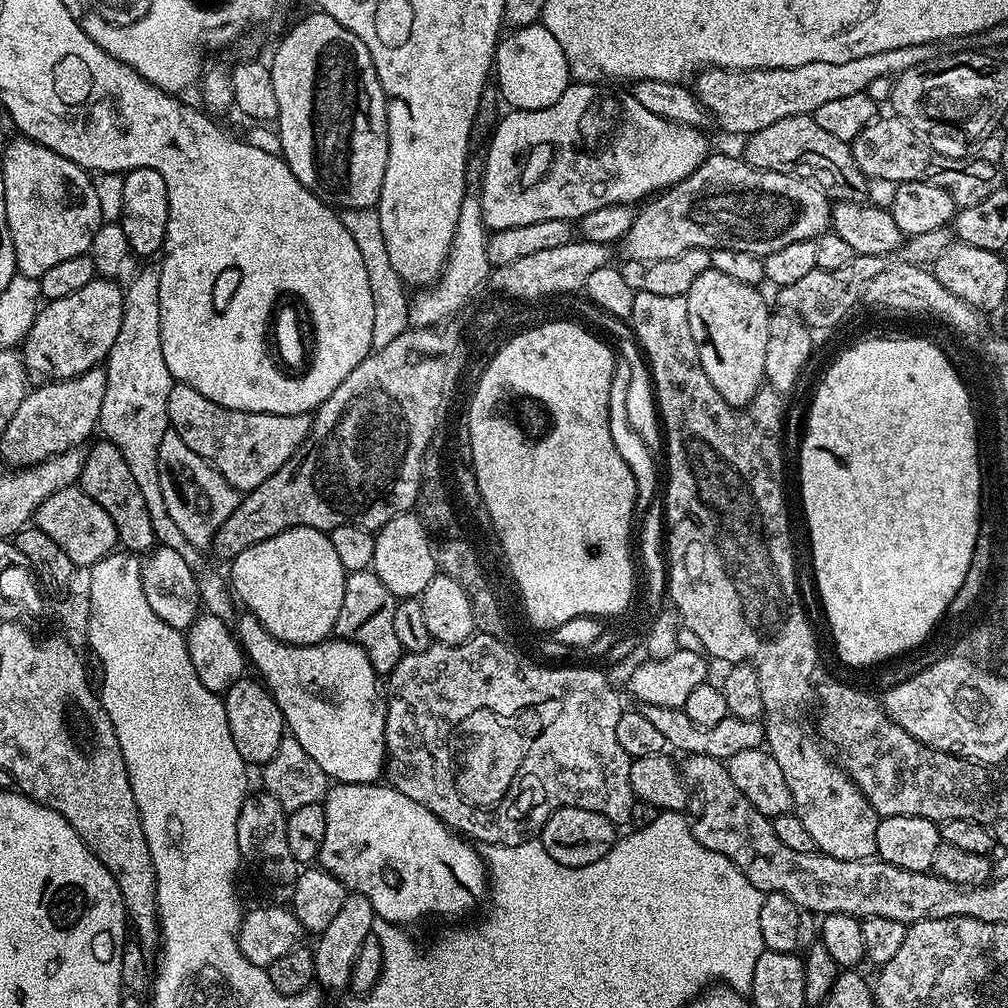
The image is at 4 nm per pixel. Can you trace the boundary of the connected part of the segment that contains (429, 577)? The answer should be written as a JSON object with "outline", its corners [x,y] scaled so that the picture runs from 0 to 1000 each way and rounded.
{"outline":[[[413,510],[392,512],[372,529],[368,566],[379,573],[379,581],[394,593],[415,593],[435,569],[429,538],[421,518]]]}

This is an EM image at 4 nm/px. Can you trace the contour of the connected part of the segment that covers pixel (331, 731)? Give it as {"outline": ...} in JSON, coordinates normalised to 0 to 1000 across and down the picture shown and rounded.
{"outline":[[[242,609],[235,619],[232,619],[232,630],[238,637],[238,643],[242,646],[245,658],[255,663],[257,674],[263,683],[272,692],[272,696],[276,696],[276,704],[280,704],[282,709],[282,717],[285,725],[288,727],[289,733],[296,736],[296,740],[300,740],[300,744],[304,744],[304,748],[308,748],[308,752],[312,752],[312,756],[315,756],[315,760],[319,760],[319,764],[325,770],[326,775],[334,778],[372,778],[382,769],[383,766],[383,743],[381,741],[381,725],[383,724],[383,708],[385,707],[385,699],[383,697],[382,688],[379,686],[379,679],[375,676],[375,669],[371,665],[371,661],[367,661],[367,653],[363,653],[363,645],[359,645],[359,641],[355,641],[350,635],[339,635],[336,633],[326,633],[320,635],[318,639],[281,639],[276,633],[272,633],[260,621],[260,617],[256,617],[256,613],[249,609]]]}

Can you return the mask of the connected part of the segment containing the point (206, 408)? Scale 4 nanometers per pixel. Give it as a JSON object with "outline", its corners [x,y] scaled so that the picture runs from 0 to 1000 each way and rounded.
{"outline":[[[178,379],[169,387],[165,407],[168,408],[170,428],[175,429],[177,435],[181,435],[181,438],[185,438],[188,446],[192,446],[192,450],[199,452],[205,460],[212,461],[216,470],[220,470],[220,474],[224,474],[224,478],[228,478],[228,482],[232,482],[239,490],[251,488],[253,484],[260,482],[260,478],[264,478],[264,474],[268,474],[268,470],[284,462],[286,455],[297,446],[306,434],[306,428],[310,426],[310,413],[305,409],[281,413],[228,407],[224,403],[216,403],[216,399],[208,399],[208,395],[196,391],[196,387]]]}

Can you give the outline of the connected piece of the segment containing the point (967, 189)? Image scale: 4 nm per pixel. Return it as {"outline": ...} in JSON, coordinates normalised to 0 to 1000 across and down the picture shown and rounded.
{"outline":[[[881,113],[878,119],[866,119],[859,129],[855,129],[855,133],[851,133],[851,137],[843,140],[851,169],[855,169],[862,179],[883,177],[883,181],[889,184],[895,181],[927,181],[944,193],[949,207],[966,204],[993,186],[994,168],[985,156],[983,159],[980,155],[956,155],[953,159],[947,159],[924,147],[909,131],[912,130],[906,124],[888,113]]]}

